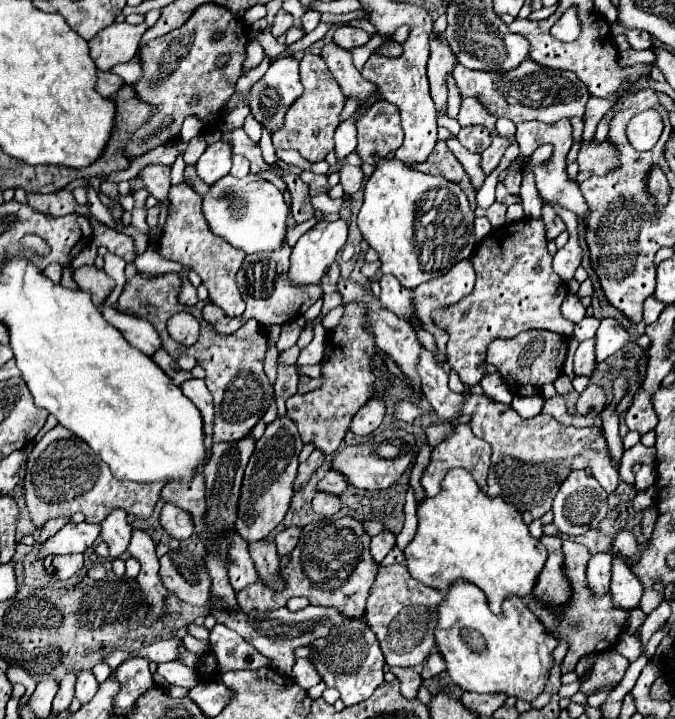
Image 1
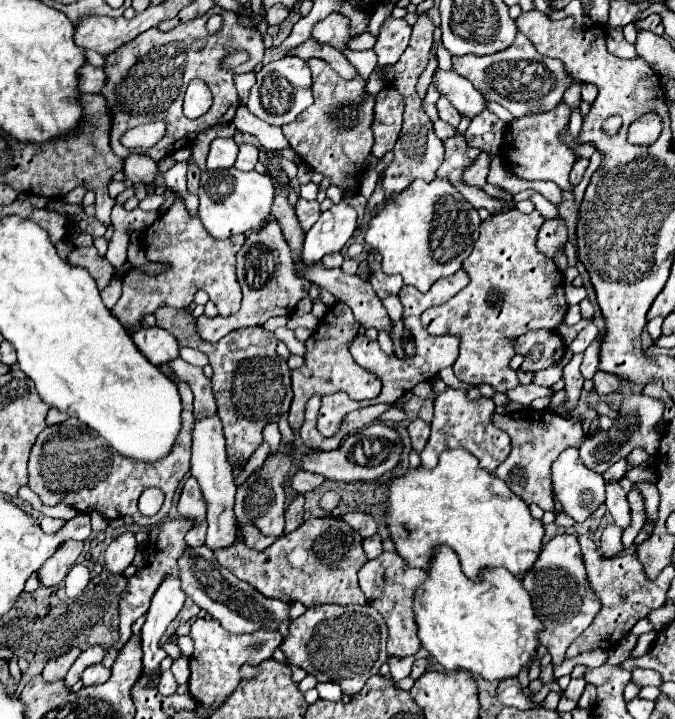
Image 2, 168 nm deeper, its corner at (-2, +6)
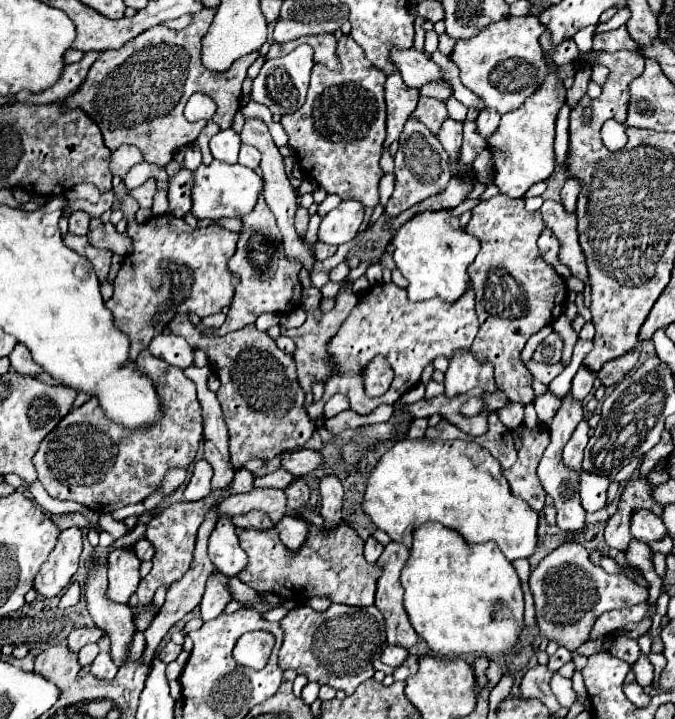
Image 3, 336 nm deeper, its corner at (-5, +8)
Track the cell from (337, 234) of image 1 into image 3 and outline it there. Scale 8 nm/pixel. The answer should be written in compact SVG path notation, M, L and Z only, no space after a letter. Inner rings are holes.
M344 200L322 218L318 240L334 246L350 242L358 234L362 220L364 220L364 204Z

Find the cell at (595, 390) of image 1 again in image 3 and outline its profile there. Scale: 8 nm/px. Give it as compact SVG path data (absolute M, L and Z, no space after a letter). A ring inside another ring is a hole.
M640 348L630 350L628 354L622 354L620 358L614 358L612 362L606 362L600 368L598 378L602 380L604 386L614 386L616 382L620 382L634 368L634 364L638 362L638 356L640 356Z

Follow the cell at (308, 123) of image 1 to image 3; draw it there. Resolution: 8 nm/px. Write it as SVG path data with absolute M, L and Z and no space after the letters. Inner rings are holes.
M343 35L337 40L336 55L340 61L340 72L336 70L330 70L326 68L324 64L314 64L312 68L312 80L310 80L310 90L308 90L308 98L304 102L304 106L294 112L294 114L288 114L288 116L282 116L282 126L284 130L288 132L288 138L290 138L290 146L294 148L294 152L298 154L298 166L302 168L304 176L316 180L328 194L338 194L342 200L350 200L350 198L356 198L360 200L364 206L368 208L374 208L378 202L380 202L380 194L378 194L378 184L380 184L380 178L384 176L384 172L380 170L380 156L382 156L382 146L384 146L384 138L386 138L386 104L384 104L384 82L386 82L386 74L382 70L376 70L376 66L372 66L372 62L368 62L368 58L364 56L364 50L358 48L358 44L352 39L350 35Z

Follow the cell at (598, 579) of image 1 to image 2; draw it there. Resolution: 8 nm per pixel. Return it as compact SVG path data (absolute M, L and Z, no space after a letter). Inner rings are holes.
M611 524L603 530L603 536L601 536L601 554L603 554L603 558L615 558L617 554L623 552L621 532L623 530L617 528L615 524Z

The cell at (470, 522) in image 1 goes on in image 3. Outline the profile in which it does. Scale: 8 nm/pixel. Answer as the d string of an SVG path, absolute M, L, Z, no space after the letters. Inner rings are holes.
M426 436L418 440L412 438L398 440L388 452L380 456L378 464L370 472L364 490L362 510L376 524L376 528L384 530L392 540L402 542L408 548L412 546L412 532L416 530L416 526L430 520L438 520L440 524L458 530L470 544L494 540L508 560L532 556L538 542L536 540L538 514L522 498L512 496L510 486L502 476L498 460L476 442L464 442L464 440L432 442Z

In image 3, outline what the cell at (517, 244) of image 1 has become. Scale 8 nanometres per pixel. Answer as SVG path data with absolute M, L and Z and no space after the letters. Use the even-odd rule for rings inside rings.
M504 194L480 202L466 226L468 234L480 240L480 252L468 268L476 292L476 314L480 318L480 332L472 344L472 352L476 358L494 364L496 386L506 392L510 402L520 404L534 400L532 374L522 364L520 354L528 338L552 324L566 304L566 282L540 258L536 246L544 228L540 210L528 212L522 198L514 200Z

